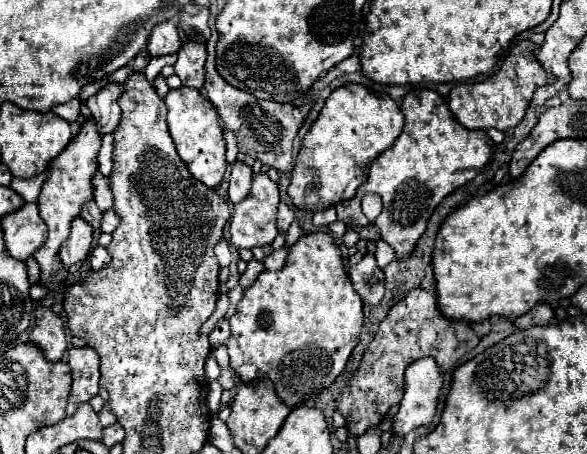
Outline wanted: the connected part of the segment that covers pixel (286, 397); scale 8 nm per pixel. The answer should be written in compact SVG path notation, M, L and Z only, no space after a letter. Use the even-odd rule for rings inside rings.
M315 232L301 236L287 256L287 264L281 270L263 270L253 286L245 288L243 300L237 304L237 312L229 318L231 336L225 342L229 350L231 368L243 382L257 378L269 378L279 392L279 398L295 408L307 398L327 388L345 368L353 348L359 342L363 326L363 302L355 292L345 268L341 250L327 232Z

